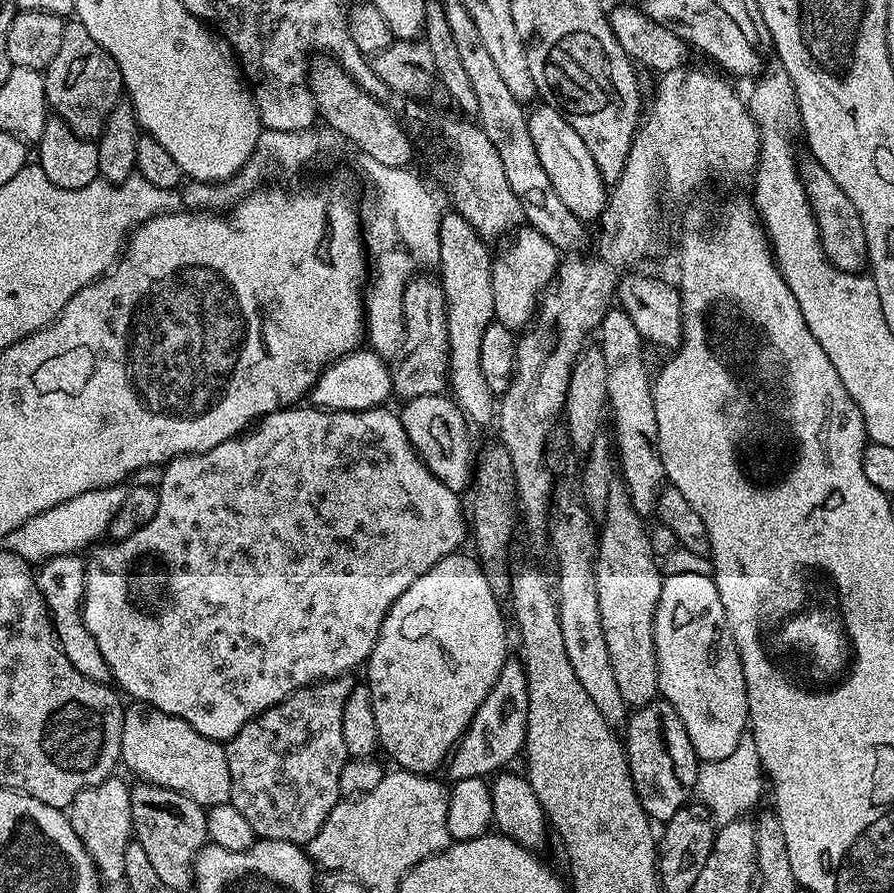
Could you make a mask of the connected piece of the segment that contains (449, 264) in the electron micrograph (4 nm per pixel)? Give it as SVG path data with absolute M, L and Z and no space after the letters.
M448 210L440 217L438 226L438 246L440 247L440 263L438 265L438 279L444 291L444 301L448 307L448 379L447 387L456 405L465 413L473 425L484 424L493 419L498 408L497 397L486 386L486 378L482 375L482 334L486 334L488 327L496 320L494 314L494 286L492 285L493 253L488 253L489 245L470 226L462 214L455 210Z

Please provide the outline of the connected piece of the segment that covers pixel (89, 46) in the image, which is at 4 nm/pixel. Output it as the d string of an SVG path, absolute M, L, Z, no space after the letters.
M78 22L65 23L62 44L48 63L44 78L48 107L68 129L84 140L95 141L104 133L108 115L121 103L126 89L124 79L110 54L94 42L86 26Z

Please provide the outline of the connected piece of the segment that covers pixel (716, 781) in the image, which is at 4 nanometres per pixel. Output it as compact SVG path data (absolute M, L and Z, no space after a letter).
M751 734L741 736L734 752L720 761L701 763L700 773L696 776L695 795L699 803L708 809L717 821L727 822L745 815L747 808L752 808L766 792L766 773L760 765L760 755L754 746Z

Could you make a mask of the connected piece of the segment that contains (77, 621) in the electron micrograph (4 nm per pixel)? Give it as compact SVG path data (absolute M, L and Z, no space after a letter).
M71 552L58 554L58 558L50 558L39 565L36 572L36 585L44 595L44 601L52 614L52 627L56 629L56 639L61 650L70 658L70 666L78 670L86 678L99 684L108 684L112 680L112 671L106 666L102 654L98 650L98 642L86 630L84 625L84 591L86 590L86 570L88 569L83 555Z

